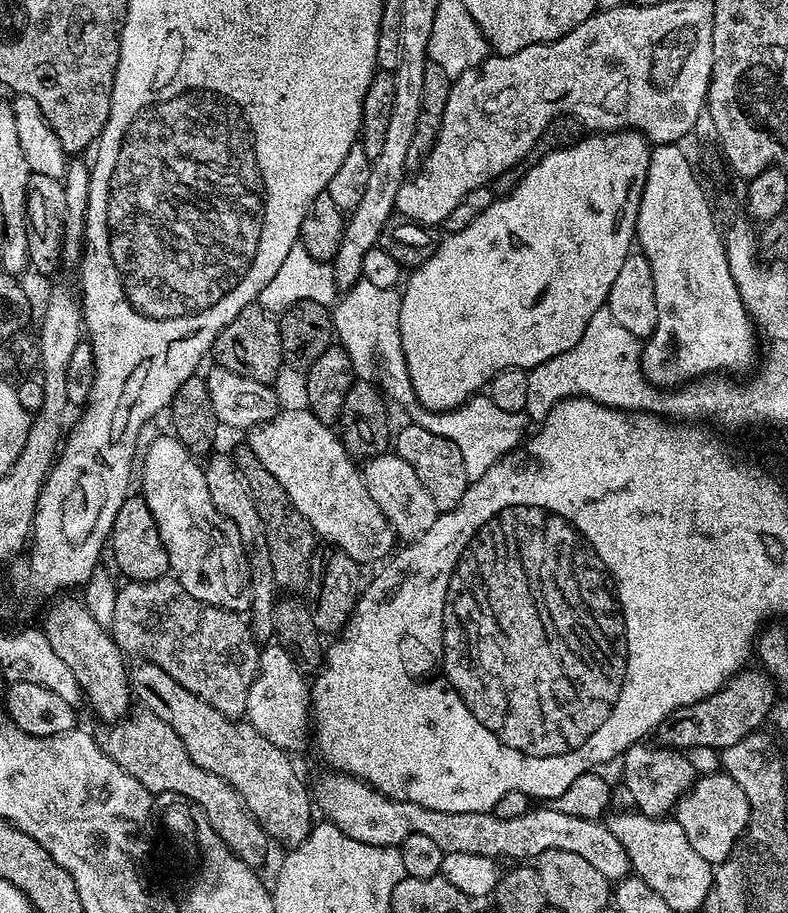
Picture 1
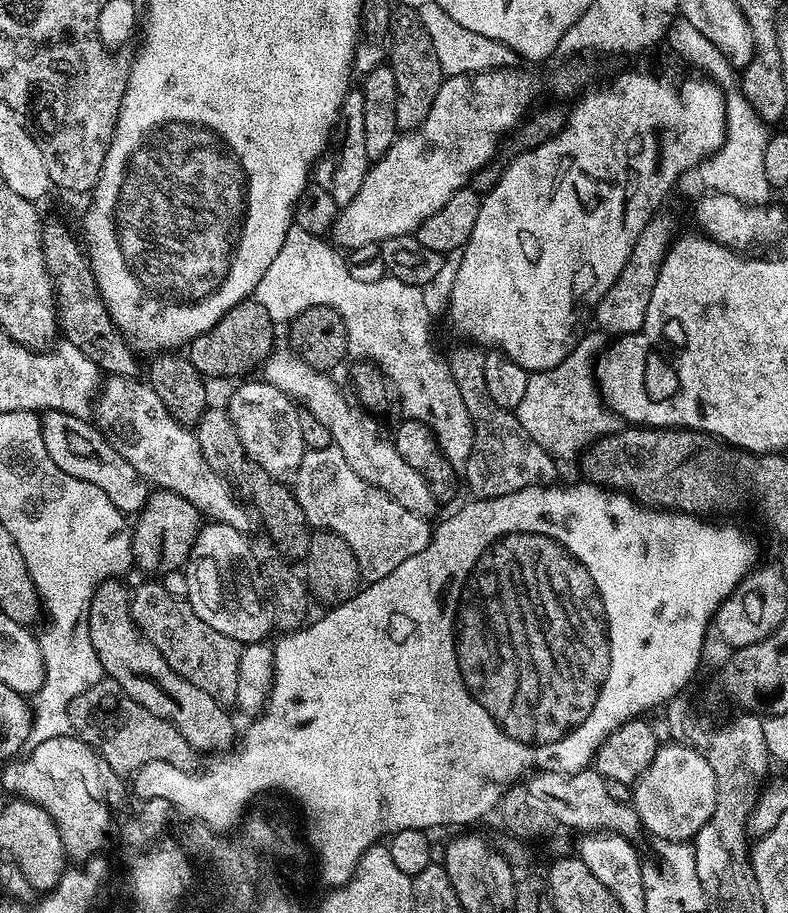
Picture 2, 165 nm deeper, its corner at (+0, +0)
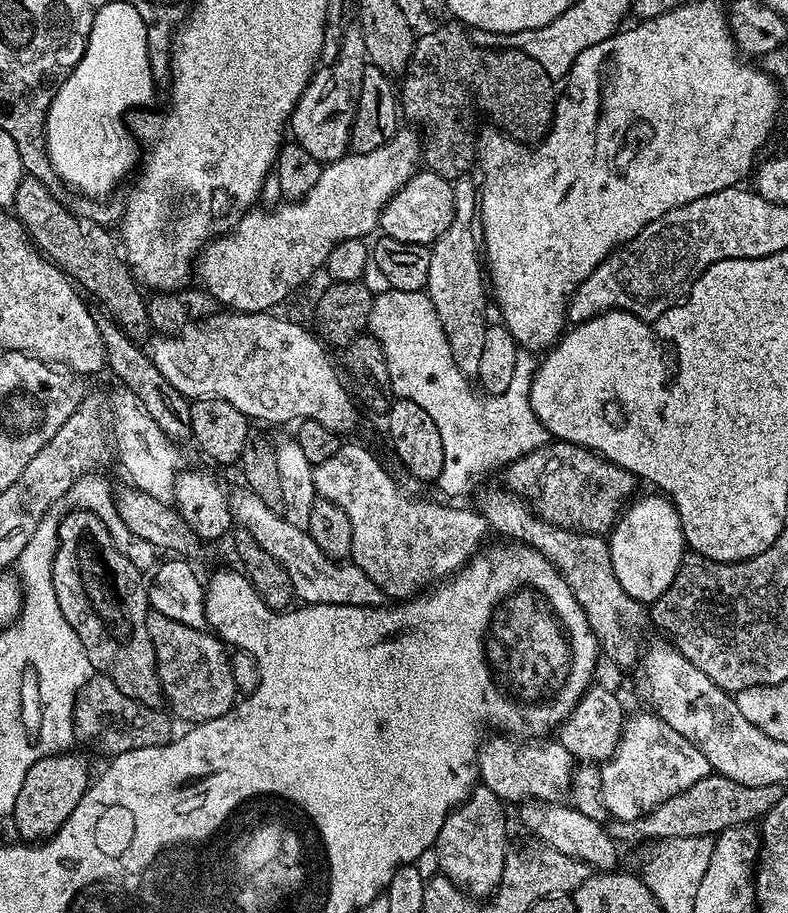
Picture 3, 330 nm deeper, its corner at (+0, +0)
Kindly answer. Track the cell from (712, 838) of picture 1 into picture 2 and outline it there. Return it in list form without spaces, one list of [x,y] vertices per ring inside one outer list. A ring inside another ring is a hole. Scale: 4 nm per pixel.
[[[675,742],[659,747],[656,757],[631,789],[630,803],[635,808],[643,831],[653,832],[660,842],[688,842],[706,826],[716,805],[716,779],[710,762],[694,749]]]

